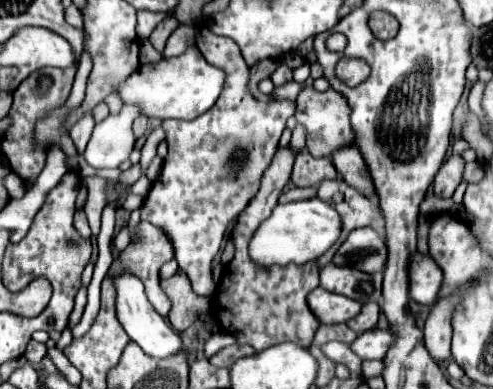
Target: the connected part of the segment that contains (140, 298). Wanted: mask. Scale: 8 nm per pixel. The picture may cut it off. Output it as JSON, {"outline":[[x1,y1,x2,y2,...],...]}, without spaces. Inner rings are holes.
{"outline":[[123,271,119,275,113,277,113,285,117,291,117,301,115,301,115,311,117,311,117,319,123,325,123,329,127,331,127,335,151,357,169,357,171,353,177,353,183,347,181,337,171,329,171,325,151,307,151,303,147,301,145,295,145,287,139,281,137,275]]}

